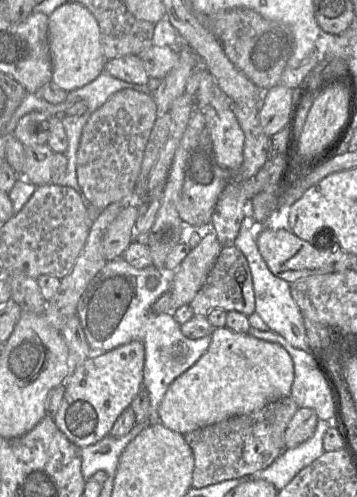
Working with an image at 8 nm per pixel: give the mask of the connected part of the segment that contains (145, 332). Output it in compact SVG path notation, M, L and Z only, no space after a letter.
M122 257L107 261L105 266L92 279L78 304L78 316L84 329L86 339L92 353L104 353L131 341L141 341L145 347L144 381L150 399L150 425L160 422L159 407L170 384L190 367L192 367L208 350L211 336L200 339L189 339L181 332L181 325L175 320L173 313L157 314L151 310L152 305L167 291L170 282L163 277L154 265L138 269L130 265Z

